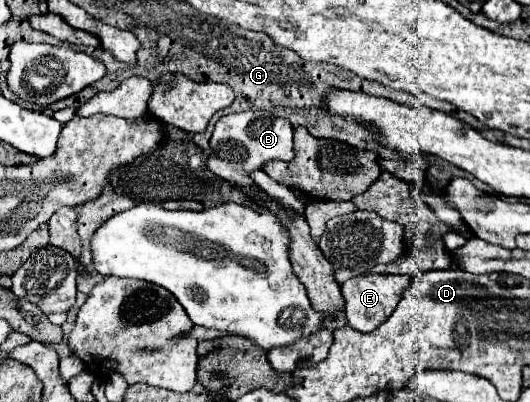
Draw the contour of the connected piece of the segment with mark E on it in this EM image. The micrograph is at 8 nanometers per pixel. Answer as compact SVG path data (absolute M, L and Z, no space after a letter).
M364 274L354 280L344 282L344 298L346 298L345 314L348 324L358 332L374 332L398 306L402 290L410 286L410 276L382 276L382 274Z

